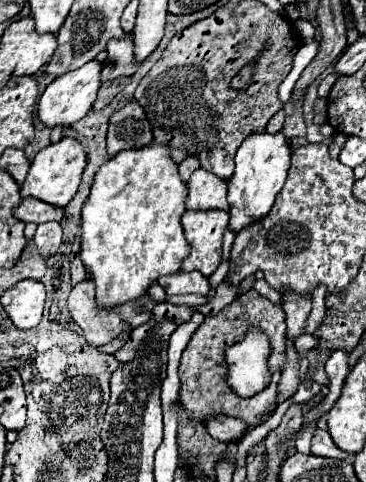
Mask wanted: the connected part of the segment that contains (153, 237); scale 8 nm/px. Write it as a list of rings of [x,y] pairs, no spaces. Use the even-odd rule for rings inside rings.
[[[156,142],[138,150],[124,150],[96,172],[90,196],[82,208],[80,260],[96,284],[96,302],[100,308],[112,310],[124,302],[142,298],[160,276],[180,272],[182,260],[190,254],[180,224],[180,216],[186,210],[186,196],[188,190],[178,176],[178,166],[170,160],[170,148]]]

